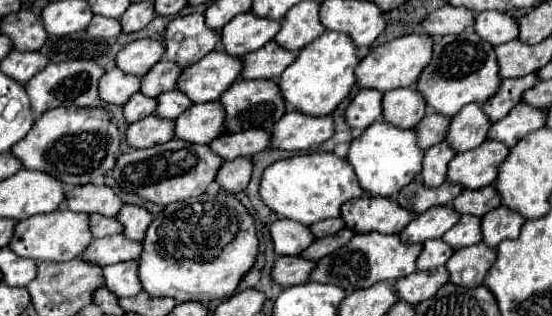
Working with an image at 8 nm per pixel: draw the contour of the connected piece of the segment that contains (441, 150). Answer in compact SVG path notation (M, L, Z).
M447 142L435 144L433 148L429 148L425 152L425 160L423 160L423 168L421 168L421 182L427 188L437 188L445 182L445 172L447 172L447 164L449 160L455 156L455 152L447 146Z

